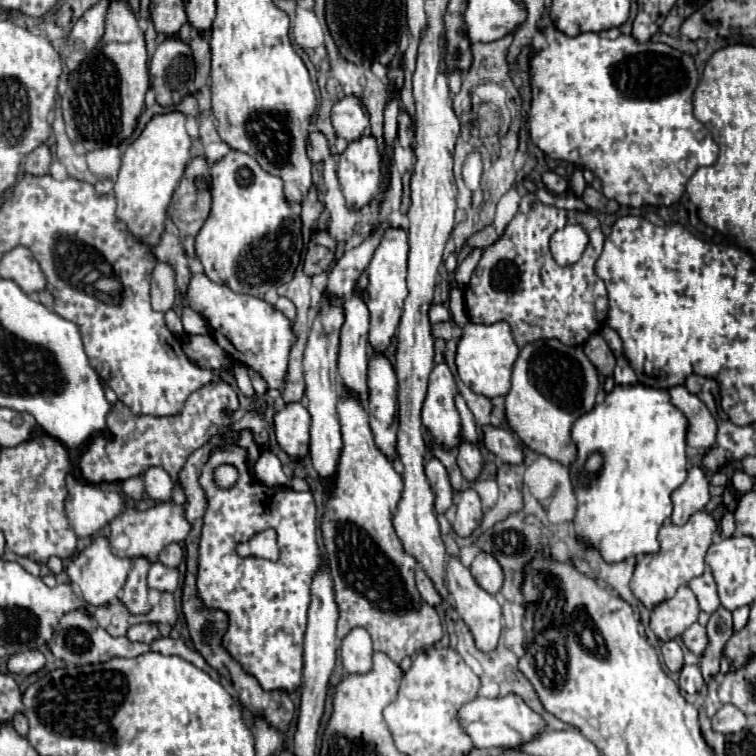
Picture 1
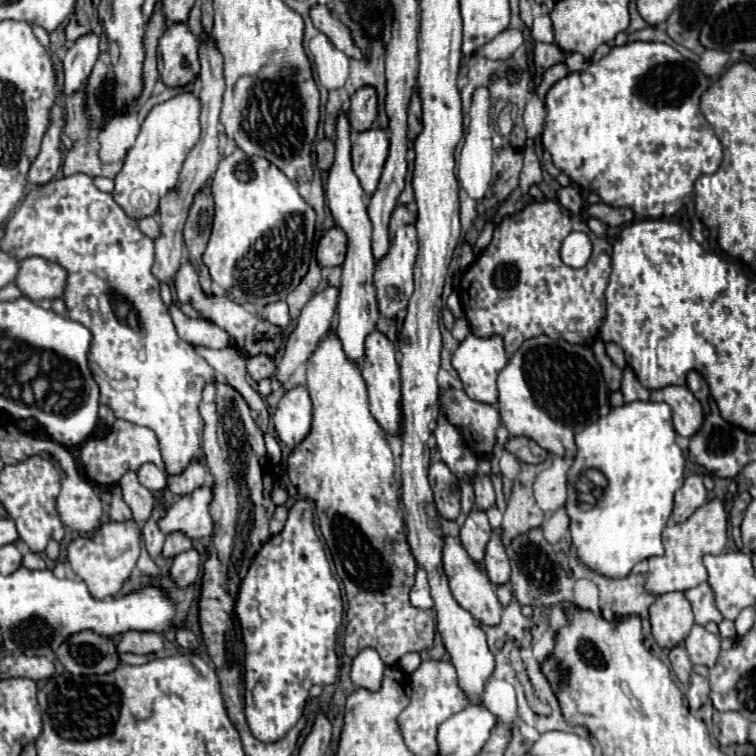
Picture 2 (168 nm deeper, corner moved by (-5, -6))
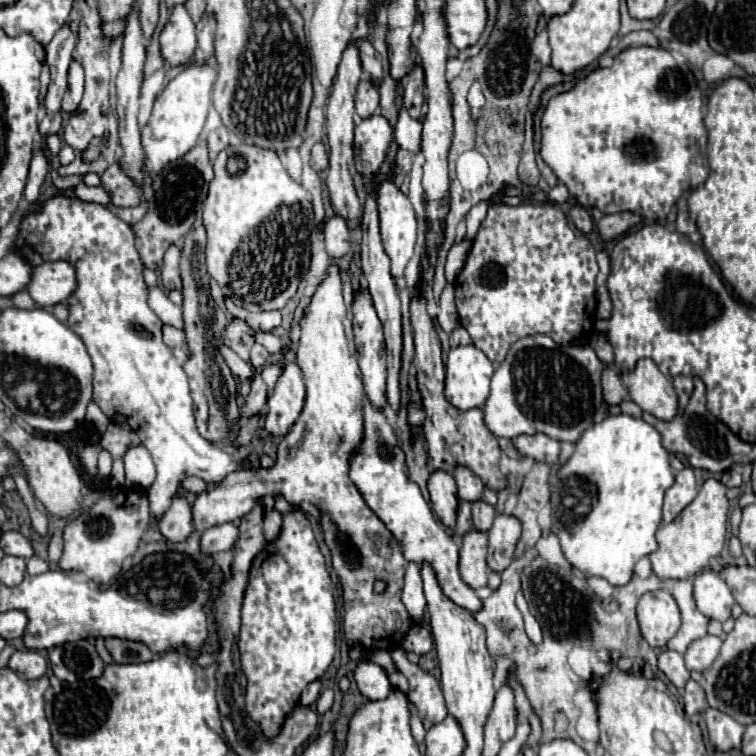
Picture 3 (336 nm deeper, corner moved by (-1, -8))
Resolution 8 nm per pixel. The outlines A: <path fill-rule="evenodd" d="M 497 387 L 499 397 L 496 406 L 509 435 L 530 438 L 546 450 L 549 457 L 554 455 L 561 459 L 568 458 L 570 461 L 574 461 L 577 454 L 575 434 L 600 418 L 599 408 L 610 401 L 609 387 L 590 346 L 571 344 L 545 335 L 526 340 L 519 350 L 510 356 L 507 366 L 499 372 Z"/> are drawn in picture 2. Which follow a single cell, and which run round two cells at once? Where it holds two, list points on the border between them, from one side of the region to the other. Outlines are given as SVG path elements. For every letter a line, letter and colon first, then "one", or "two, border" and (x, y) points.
A: one

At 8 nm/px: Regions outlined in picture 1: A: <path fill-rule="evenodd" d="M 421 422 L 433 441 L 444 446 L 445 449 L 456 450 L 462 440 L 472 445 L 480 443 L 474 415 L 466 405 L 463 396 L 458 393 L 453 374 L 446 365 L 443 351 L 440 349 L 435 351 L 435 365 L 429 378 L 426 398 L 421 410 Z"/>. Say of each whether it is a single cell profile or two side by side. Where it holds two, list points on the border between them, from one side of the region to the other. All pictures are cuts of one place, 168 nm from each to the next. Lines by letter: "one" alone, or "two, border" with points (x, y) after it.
A: two, border (457, 392), (454, 397), (454, 404), (460, 419), (460, 437), (462, 439)

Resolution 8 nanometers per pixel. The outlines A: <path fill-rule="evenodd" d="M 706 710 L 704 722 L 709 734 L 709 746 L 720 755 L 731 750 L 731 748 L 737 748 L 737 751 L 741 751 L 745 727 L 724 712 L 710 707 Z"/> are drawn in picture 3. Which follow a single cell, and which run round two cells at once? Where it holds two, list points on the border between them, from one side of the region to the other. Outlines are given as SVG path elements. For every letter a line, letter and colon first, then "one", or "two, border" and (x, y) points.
A: one

